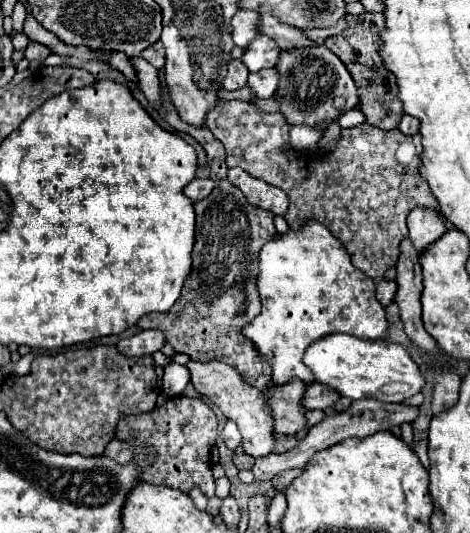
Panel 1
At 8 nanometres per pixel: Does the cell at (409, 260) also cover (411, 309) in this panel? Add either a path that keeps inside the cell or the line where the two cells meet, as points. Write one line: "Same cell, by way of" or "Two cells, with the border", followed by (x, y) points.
Same cell, by way of (407, 285)

